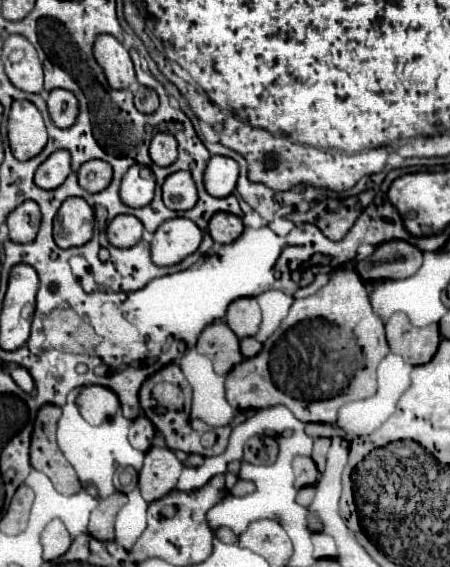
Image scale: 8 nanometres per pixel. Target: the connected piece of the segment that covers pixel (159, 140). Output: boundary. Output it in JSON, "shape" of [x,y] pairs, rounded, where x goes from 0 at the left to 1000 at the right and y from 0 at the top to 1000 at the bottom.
{"shape":[[[347,236],[333,254],[333,279],[351,293],[378,293],[391,282],[391,243],[382,236]]]}

